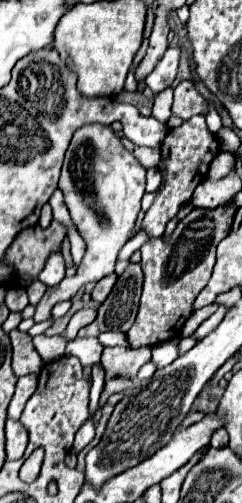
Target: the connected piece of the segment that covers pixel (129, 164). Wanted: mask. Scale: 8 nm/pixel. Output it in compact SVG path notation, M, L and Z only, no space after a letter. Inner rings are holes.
M88 124L78 128L72 136L58 186L64 192L64 202L88 248L78 272L72 278L64 278L58 286L46 290L36 306L34 322L50 320L56 302L70 300L84 284L98 282L100 278L114 272L116 256L120 248L132 238L136 226L140 200L146 190L146 168L132 152L122 146L120 138L110 126Z

